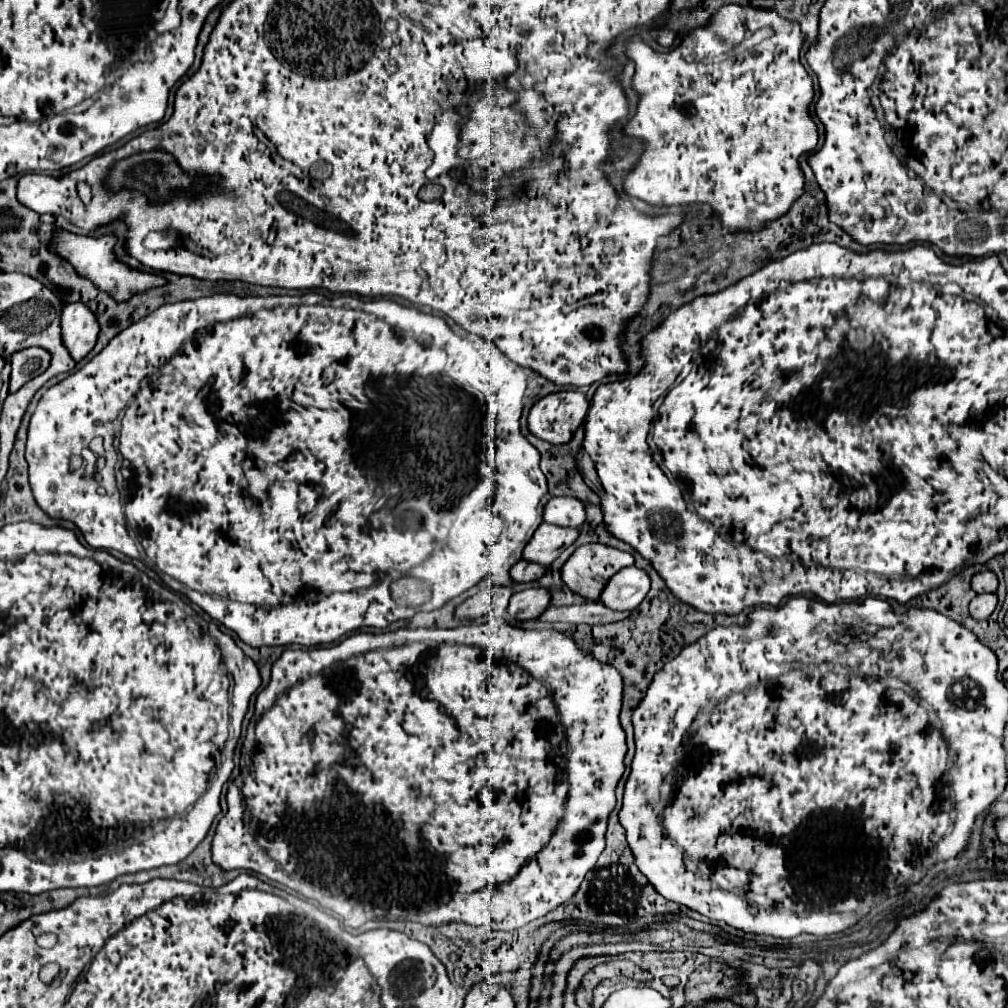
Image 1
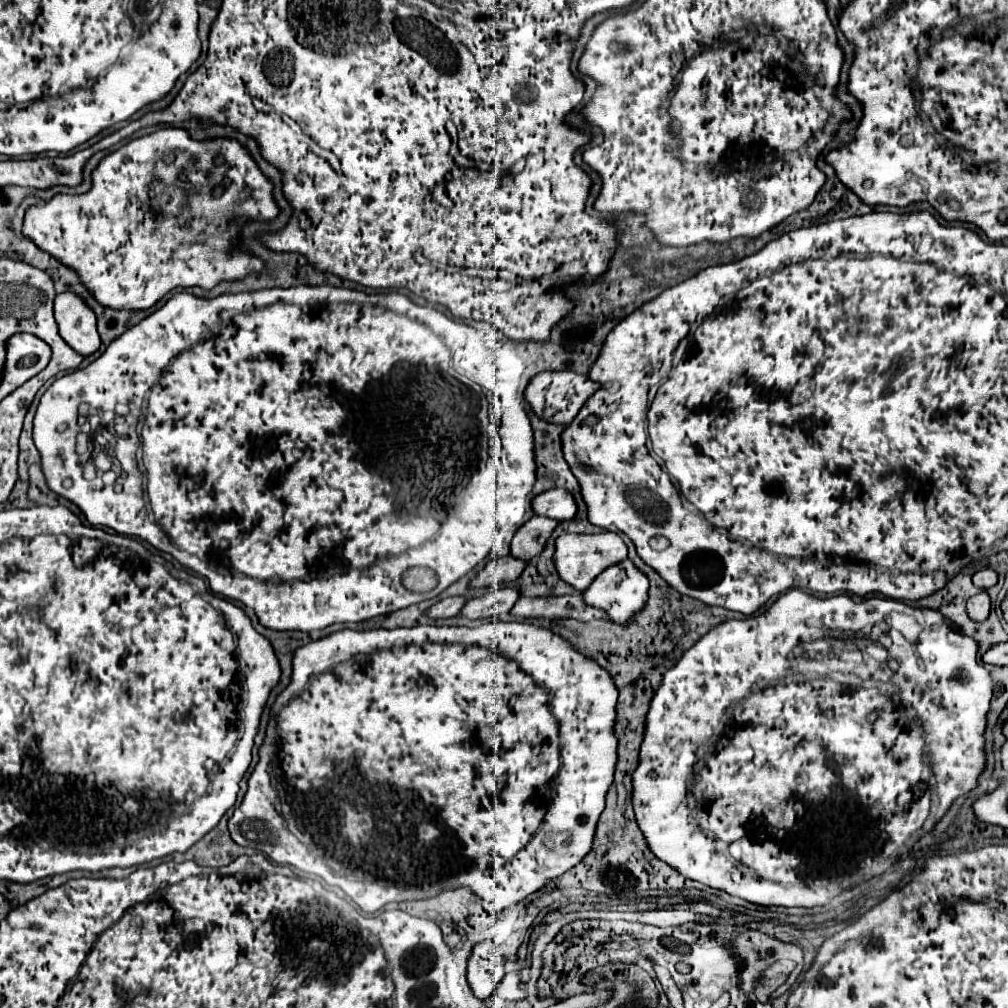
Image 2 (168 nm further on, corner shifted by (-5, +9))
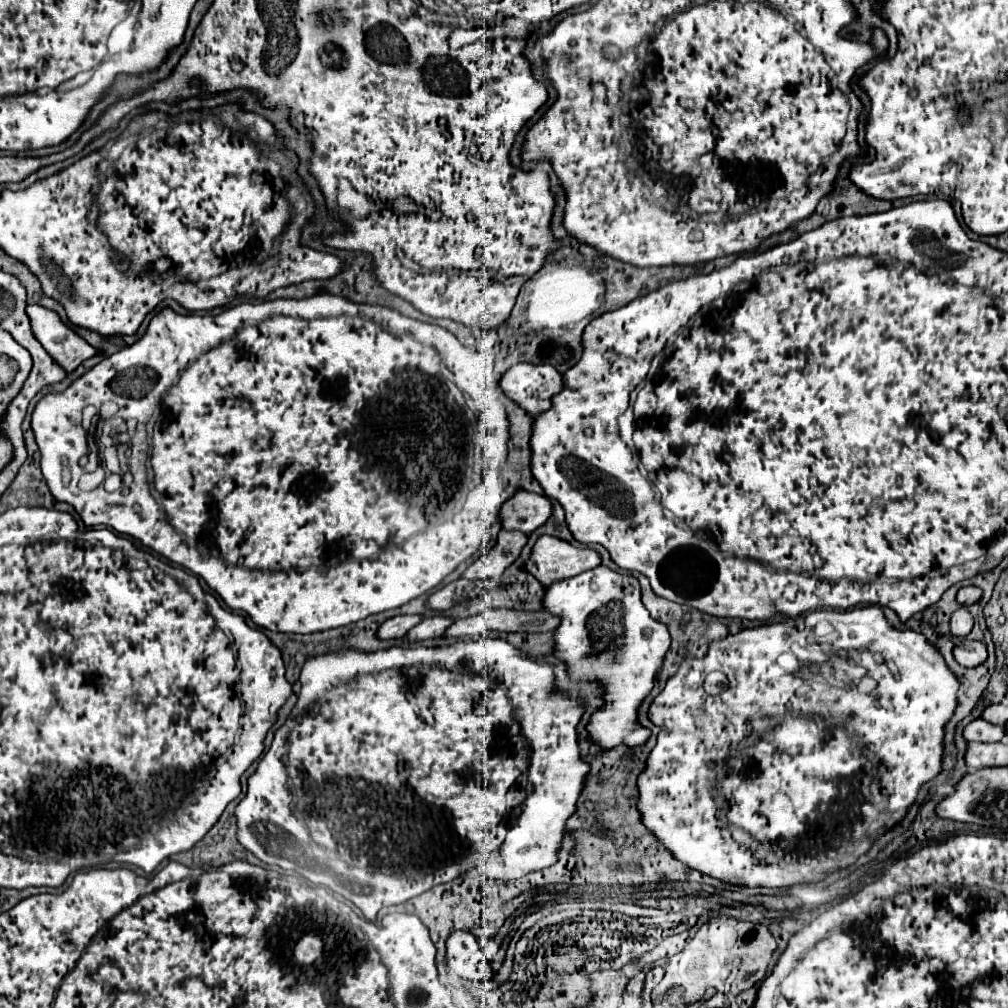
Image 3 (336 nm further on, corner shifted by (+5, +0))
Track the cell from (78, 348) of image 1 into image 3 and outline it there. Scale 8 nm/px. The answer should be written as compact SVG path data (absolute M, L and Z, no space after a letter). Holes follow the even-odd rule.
M33 304L27 306L27 314L35 338L67 372L73 372L83 360L95 354L95 350L85 344L85 340L75 330L63 324L57 312Z

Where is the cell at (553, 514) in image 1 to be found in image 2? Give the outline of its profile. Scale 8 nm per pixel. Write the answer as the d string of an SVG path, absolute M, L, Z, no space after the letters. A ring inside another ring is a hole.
M549 489L545 493L539 493L537 497L533 497L531 507L535 515L543 515L555 521L573 519L573 515L577 513L575 499L565 489Z

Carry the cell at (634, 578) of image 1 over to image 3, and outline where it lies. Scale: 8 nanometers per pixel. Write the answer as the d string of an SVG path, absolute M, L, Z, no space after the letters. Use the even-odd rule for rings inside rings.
M597 566L565 582L549 586L545 590L543 604L551 614L563 618L561 626L555 630L555 654L567 662L571 678L601 680L607 688L605 706L591 716L587 726L591 740L603 748L643 744L649 738L649 730L635 722L637 708L653 688L653 678L665 652L669 650L669 632L665 626L659 626L659 622L649 618L649 612L641 604L639 580L631 574L619 574L607 566ZM611 626L617 626L615 630L621 632L621 638L615 638ZM593 638L607 644L597 646Z

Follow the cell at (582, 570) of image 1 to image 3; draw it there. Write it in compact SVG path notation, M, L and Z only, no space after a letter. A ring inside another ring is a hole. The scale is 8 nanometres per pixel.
M541 536L531 552L527 570L543 584L573 578L601 564L601 554L595 548L575 548L569 542L553 536Z

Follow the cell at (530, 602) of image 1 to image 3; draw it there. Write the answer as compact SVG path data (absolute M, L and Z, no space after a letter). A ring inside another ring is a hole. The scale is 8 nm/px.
M429 616L421 624L417 624L413 630L409 630L407 638L409 640L425 640L425 638L439 638L445 634L445 630L453 624L455 618L451 616Z

